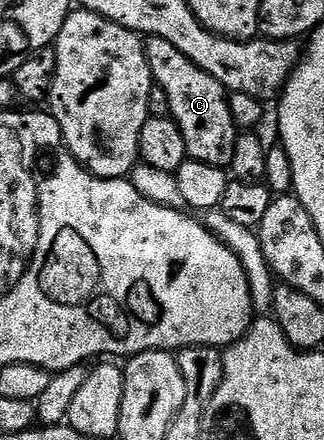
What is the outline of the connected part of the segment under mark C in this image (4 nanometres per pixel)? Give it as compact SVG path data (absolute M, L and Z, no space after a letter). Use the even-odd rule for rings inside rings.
M150 37L144 39L144 44L154 83L167 92L170 115L175 124L179 124L179 132L183 132L183 144L187 144L189 157L203 164L228 168L231 156L235 156L235 140L239 131L231 116L225 86L219 84L215 76L203 72L199 64L187 60L187 56L183 56L175 44Z

